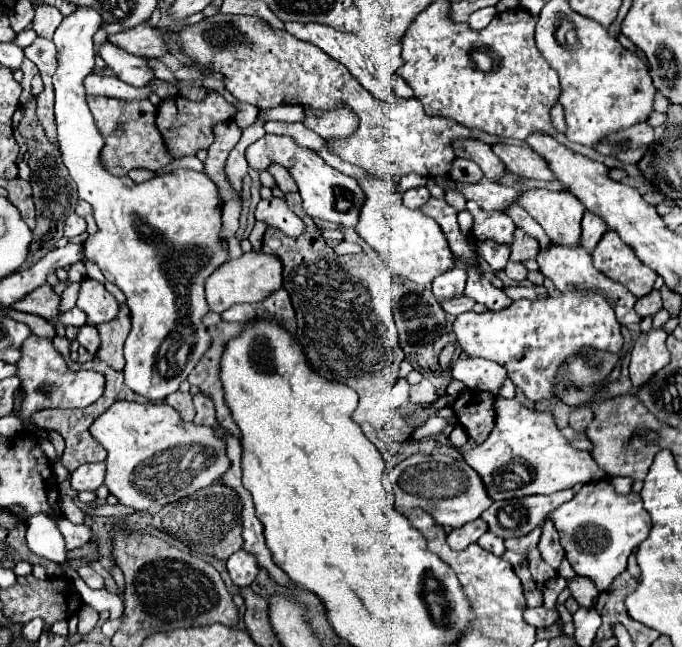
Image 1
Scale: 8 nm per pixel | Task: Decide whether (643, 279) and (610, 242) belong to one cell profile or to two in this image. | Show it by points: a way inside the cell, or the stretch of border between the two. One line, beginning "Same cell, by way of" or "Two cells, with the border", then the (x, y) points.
Same cell, by way of (633, 266), (612, 253)

